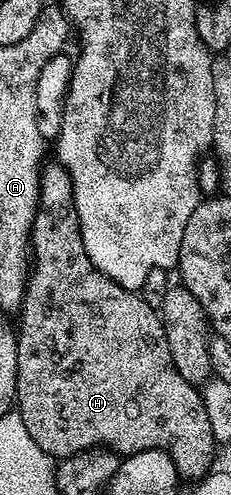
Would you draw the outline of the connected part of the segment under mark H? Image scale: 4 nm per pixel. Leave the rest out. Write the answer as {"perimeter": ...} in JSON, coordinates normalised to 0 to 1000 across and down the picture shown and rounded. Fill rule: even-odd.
{"perimeter":[[[255,329],[225,331],[199,331],[177,343],[169,410],[160,412],[160,432],[143,444],[126,570],[108,576],[108,602],[91,606],[82,626],[91,657],[82,648],[82,663],[69,667],[69,832],[87,834],[117,871],[134,871],[134,887],[152,887],[152,895],[169,895],[169,903],[186,903],[186,911],[234,927],[303,923],[381,907],[485,907],[511,919],[554,919],[602,911],[636,911],[641,907],[710,907],[714,913],[740,919],[771,958],[788,966],[835,964],[831,968],[866,968],[926,945],[922,905],[931,905],[913,853],[896,848],[896,822],[879,822],[866,784],[810,774],[810,766],[792,766],[792,758],[775,758],[775,749],[758,749],[758,725],[740,725],[740,701],[723,701],[723,677],[697,651],[693,630],[675,622],[645,618],[606,590],[515,580],[515,572],[498,572],[463,556],[424,552],[416,539],[394,531],[394,523],[359,499],[351,453],[333,440],[325,410],[316,408],[307,354]]]}

